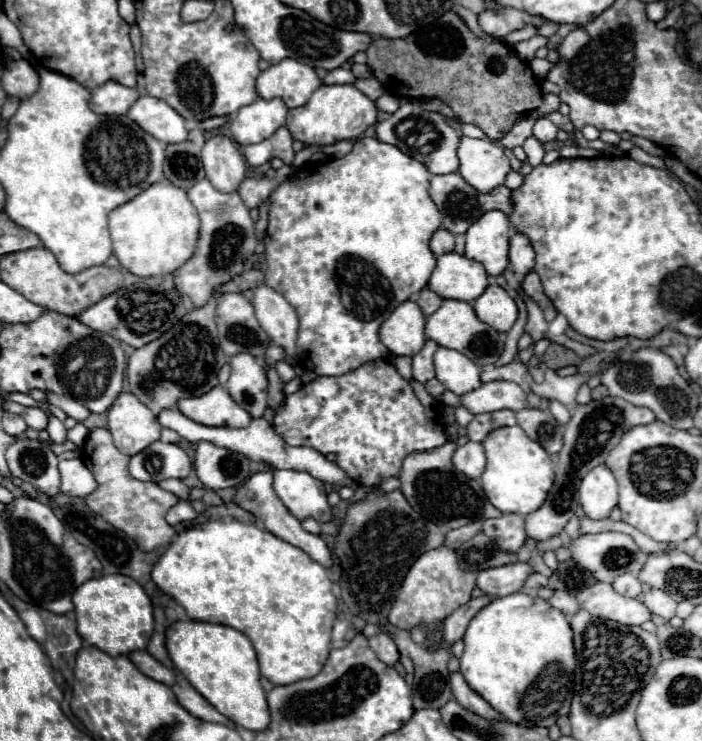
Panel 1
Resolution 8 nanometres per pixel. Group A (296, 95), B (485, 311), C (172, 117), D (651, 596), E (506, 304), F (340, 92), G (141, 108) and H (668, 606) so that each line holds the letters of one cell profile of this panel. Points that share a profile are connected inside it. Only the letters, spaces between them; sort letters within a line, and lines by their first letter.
A
B E
C G
D H
F

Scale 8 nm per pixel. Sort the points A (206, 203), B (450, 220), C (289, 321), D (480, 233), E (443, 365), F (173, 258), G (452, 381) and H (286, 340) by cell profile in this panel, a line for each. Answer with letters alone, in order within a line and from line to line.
A
B
C H
D
E G
F

